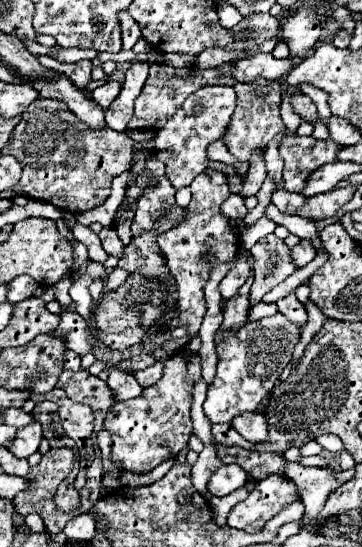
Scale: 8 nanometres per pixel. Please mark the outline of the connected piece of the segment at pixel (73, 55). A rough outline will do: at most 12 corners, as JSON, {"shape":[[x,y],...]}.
{"shape":[[63,48],[57,52],[57,60],[79,62],[93,60],[97,52]]}

